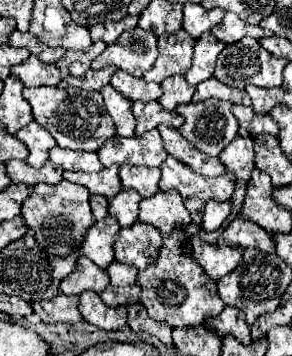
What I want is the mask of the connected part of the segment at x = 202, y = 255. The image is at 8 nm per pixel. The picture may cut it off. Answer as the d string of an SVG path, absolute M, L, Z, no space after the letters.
M192 235L192 251L196 263L202 265L202 269L218 281L222 275L228 275L228 271L234 271L242 259L240 247L218 247L216 243L208 243L200 239L198 235Z

